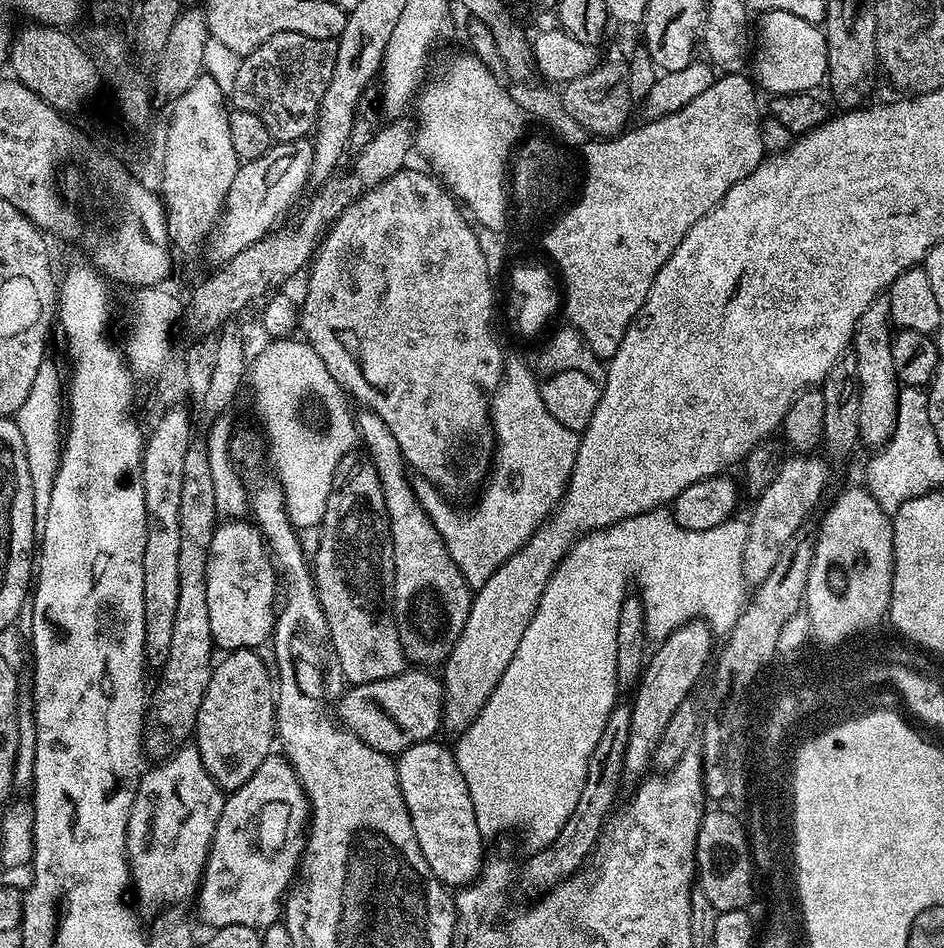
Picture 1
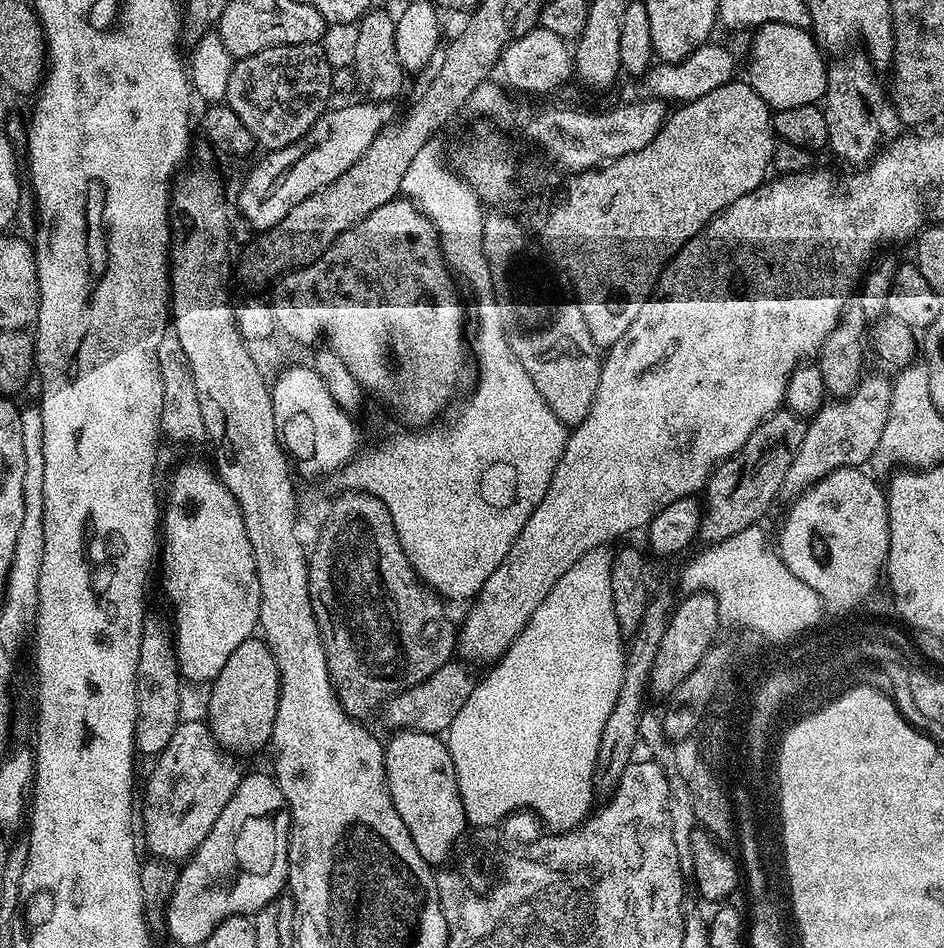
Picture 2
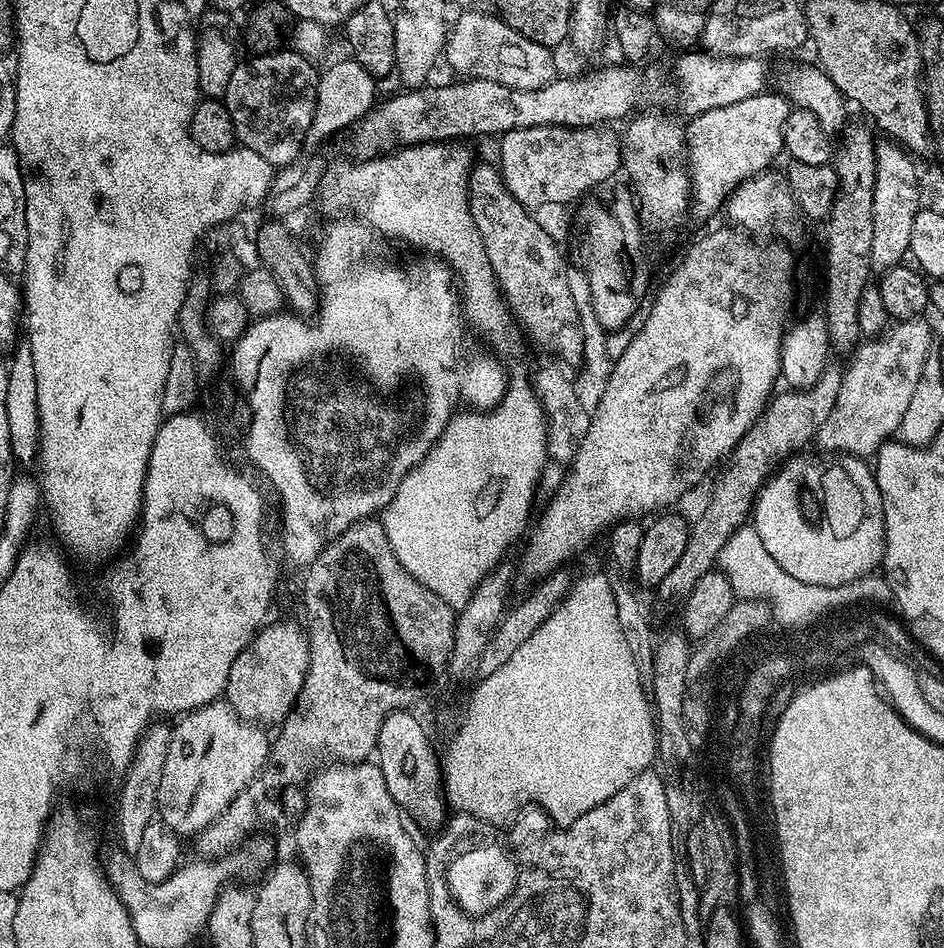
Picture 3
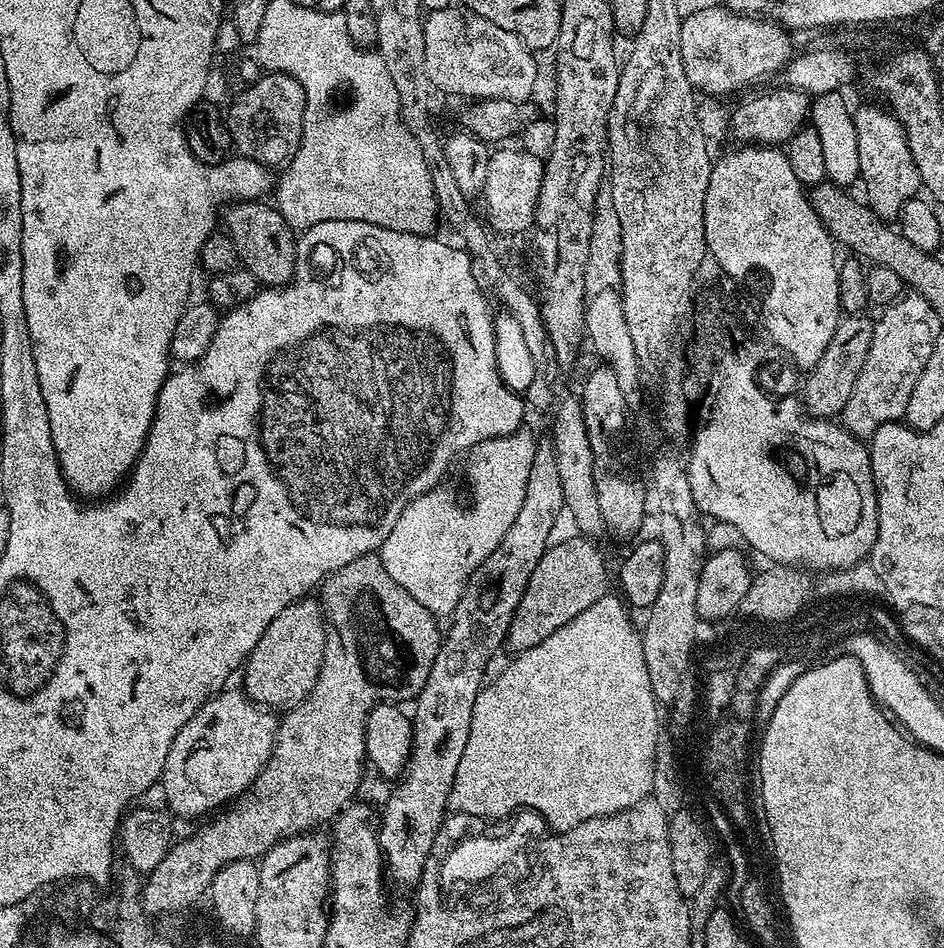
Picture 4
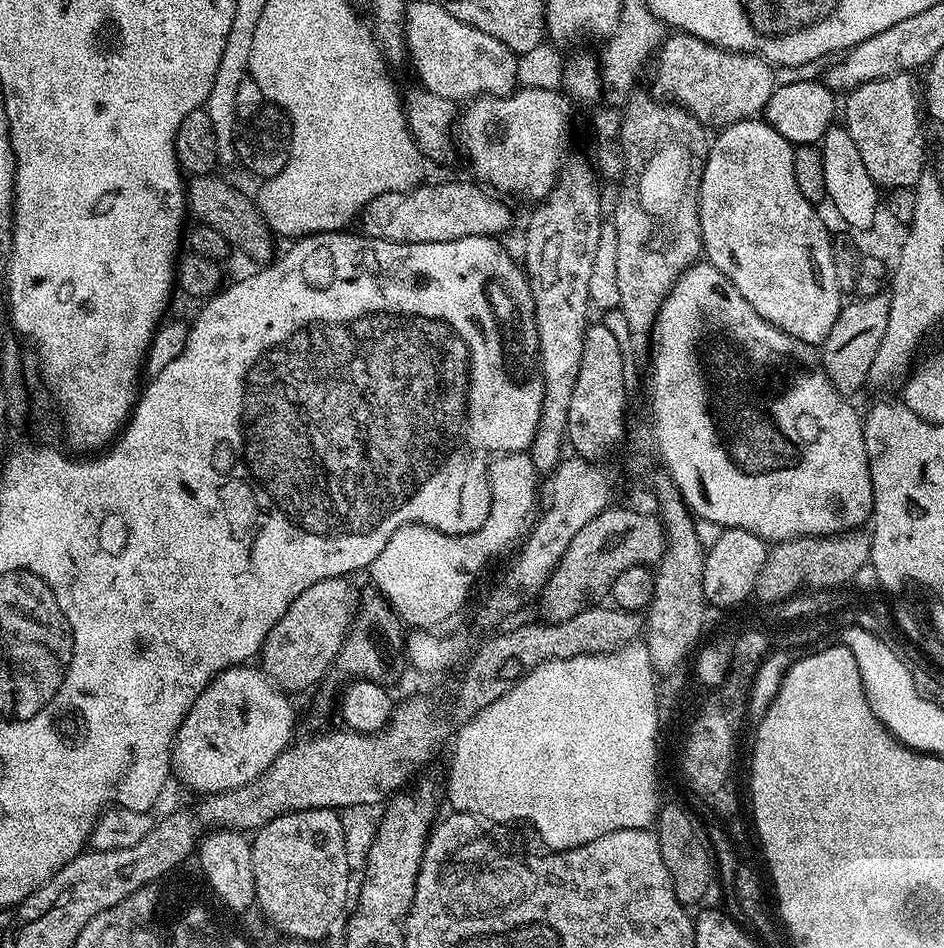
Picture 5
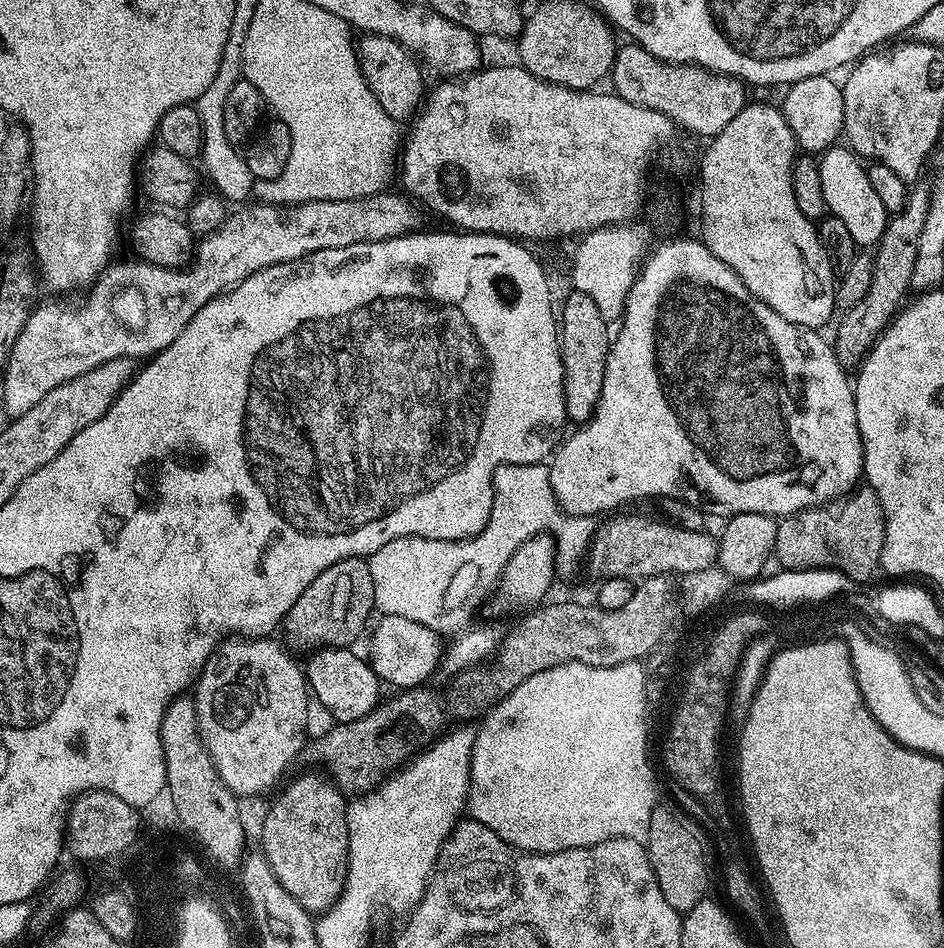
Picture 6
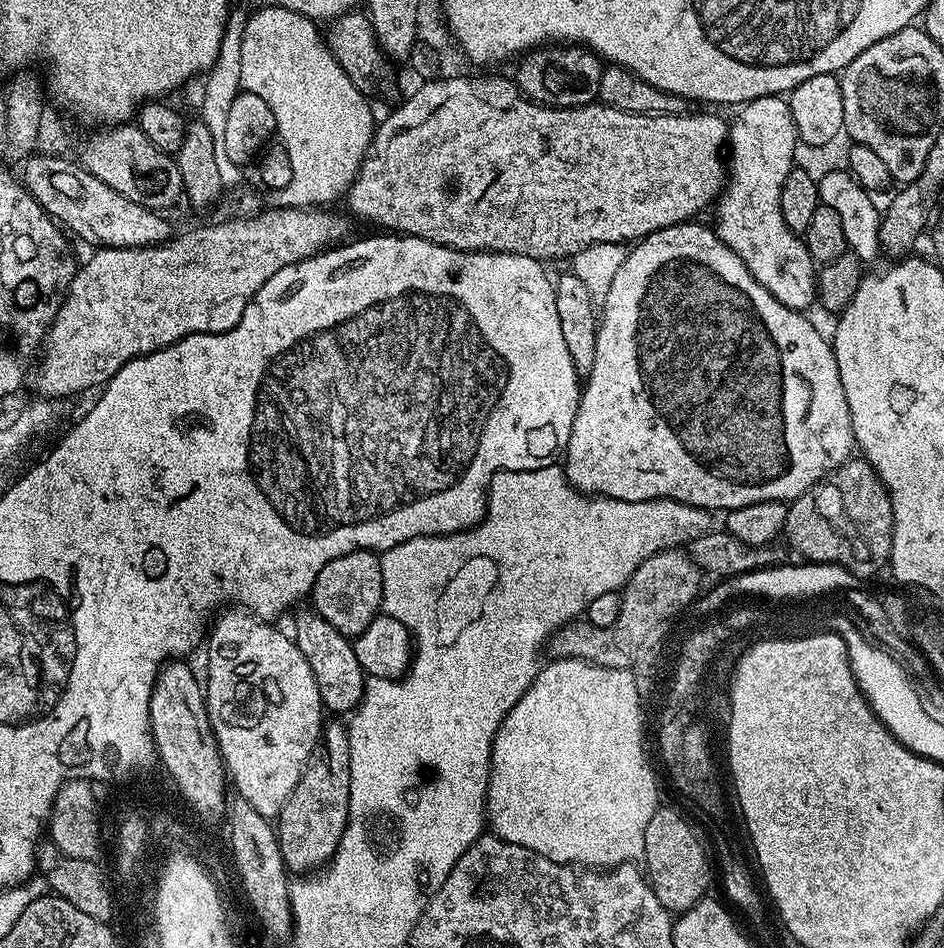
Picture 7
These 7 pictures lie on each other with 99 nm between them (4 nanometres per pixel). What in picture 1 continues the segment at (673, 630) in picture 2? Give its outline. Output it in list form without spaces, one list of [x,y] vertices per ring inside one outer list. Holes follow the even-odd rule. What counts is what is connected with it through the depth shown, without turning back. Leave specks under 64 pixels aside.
[[[699,619],[683,624],[678,630],[674,630],[674,634],[670,634],[655,645],[654,651],[645,663],[644,672],[640,675],[640,683],[634,689],[636,697],[631,697],[630,700],[632,713],[630,714],[630,742],[626,746],[626,758],[624,759],[625,785],[632,786],[645,779],[652,762],[652,752],[658,746],[658,738],[662,738],[662,733],[665,732],[667,724],[670,723],[674,710],[678,710],[678,706],[682,706],[682,702],[693,695],[692,687],[699,682],[704,667],[707,664],[709,667],[710,661],[713,659],[712,640],[714,641],[712,629]]]

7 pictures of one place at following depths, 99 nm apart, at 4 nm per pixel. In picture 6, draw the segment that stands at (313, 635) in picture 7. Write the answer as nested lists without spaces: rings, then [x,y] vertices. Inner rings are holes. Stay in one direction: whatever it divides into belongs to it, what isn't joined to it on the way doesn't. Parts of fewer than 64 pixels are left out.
[[[351,647],[326,648],[313,651],[306,660],[306,679],[311,695],[333,716],[336,724],[354,722],[363,716],[369,716],[381,703],[380,688],[382,682],[374,674],[372,665],[363,655],[355,656]]]

